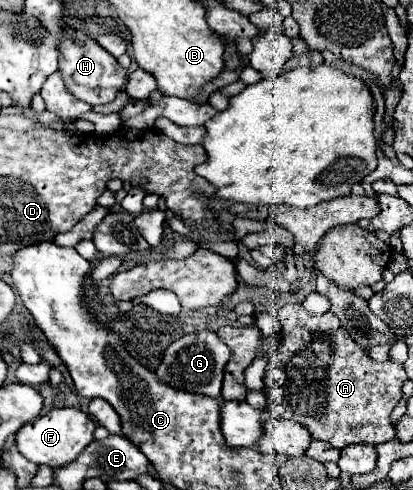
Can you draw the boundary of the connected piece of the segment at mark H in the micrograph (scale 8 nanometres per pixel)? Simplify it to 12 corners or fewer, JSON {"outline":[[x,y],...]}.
{"outline":[[66,26],[58,72],[86,104],[108,104],[126,70],[96,40]]}

